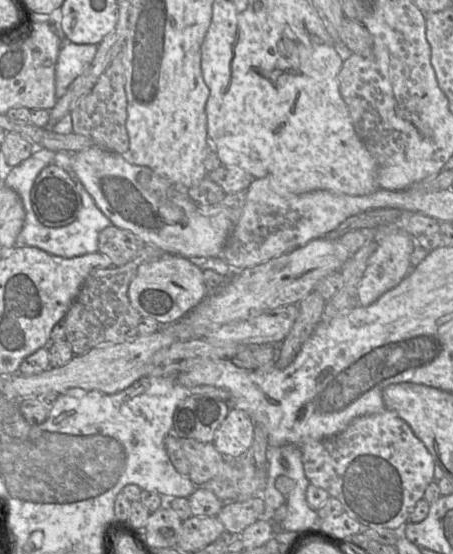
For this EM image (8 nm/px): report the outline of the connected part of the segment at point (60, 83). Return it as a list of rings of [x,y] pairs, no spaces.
[[[63,41],[55,66],[55,96],[62,97],[69,85],[92,62],[98,45]]]

